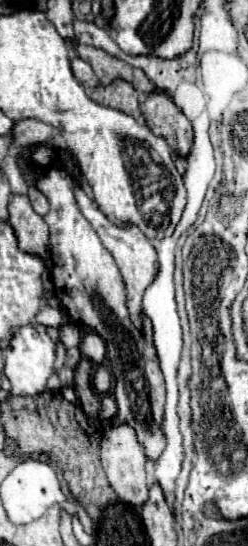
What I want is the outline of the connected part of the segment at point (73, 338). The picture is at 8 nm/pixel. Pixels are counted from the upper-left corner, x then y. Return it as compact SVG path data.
M67 326L67 328L63 330L63 344L65 344L65 348L79 346L79 340L81 340L81 336L79 336L79 328L75 328L75 326Z

